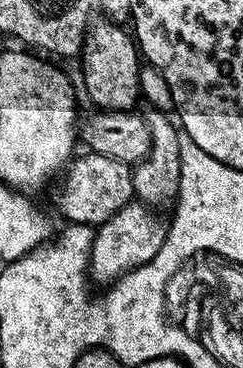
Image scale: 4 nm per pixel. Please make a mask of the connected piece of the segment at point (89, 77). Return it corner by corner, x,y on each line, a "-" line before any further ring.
112,20
93,21
88,27
88,33
84,35
84,48
82,59
84,58
83,93
88,93
88,98
93,102
93,107
101,110
132,110
135,102
141,101
140,93
140,67
142,65
142,55
134,41
133,35
127,29
123,30
123,25

